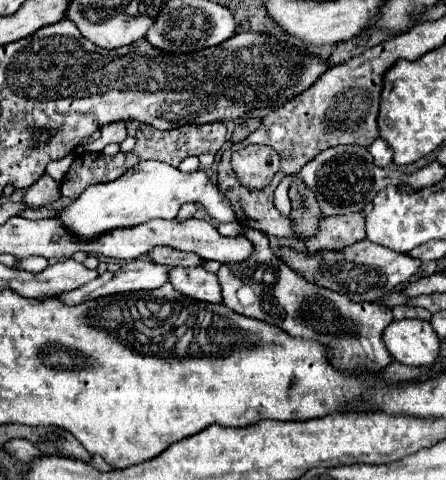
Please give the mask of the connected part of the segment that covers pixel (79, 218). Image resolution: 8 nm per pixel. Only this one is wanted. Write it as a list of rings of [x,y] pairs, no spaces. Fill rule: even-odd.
[[[156,160],[138,162],[114,182],[88,186],[68,208],[62,210],[58,218],[78,238],[92,240],[102,232],[114,228],[128,228],[154,218],[172,220],[178,214],[180,206],[186,202],[202,206],[206,214],[216,222],[234,222],[234,210],[230,206],[230,200],[218,190],[218,184],[208,176],[204,168],[186,174],[166,162]]]

